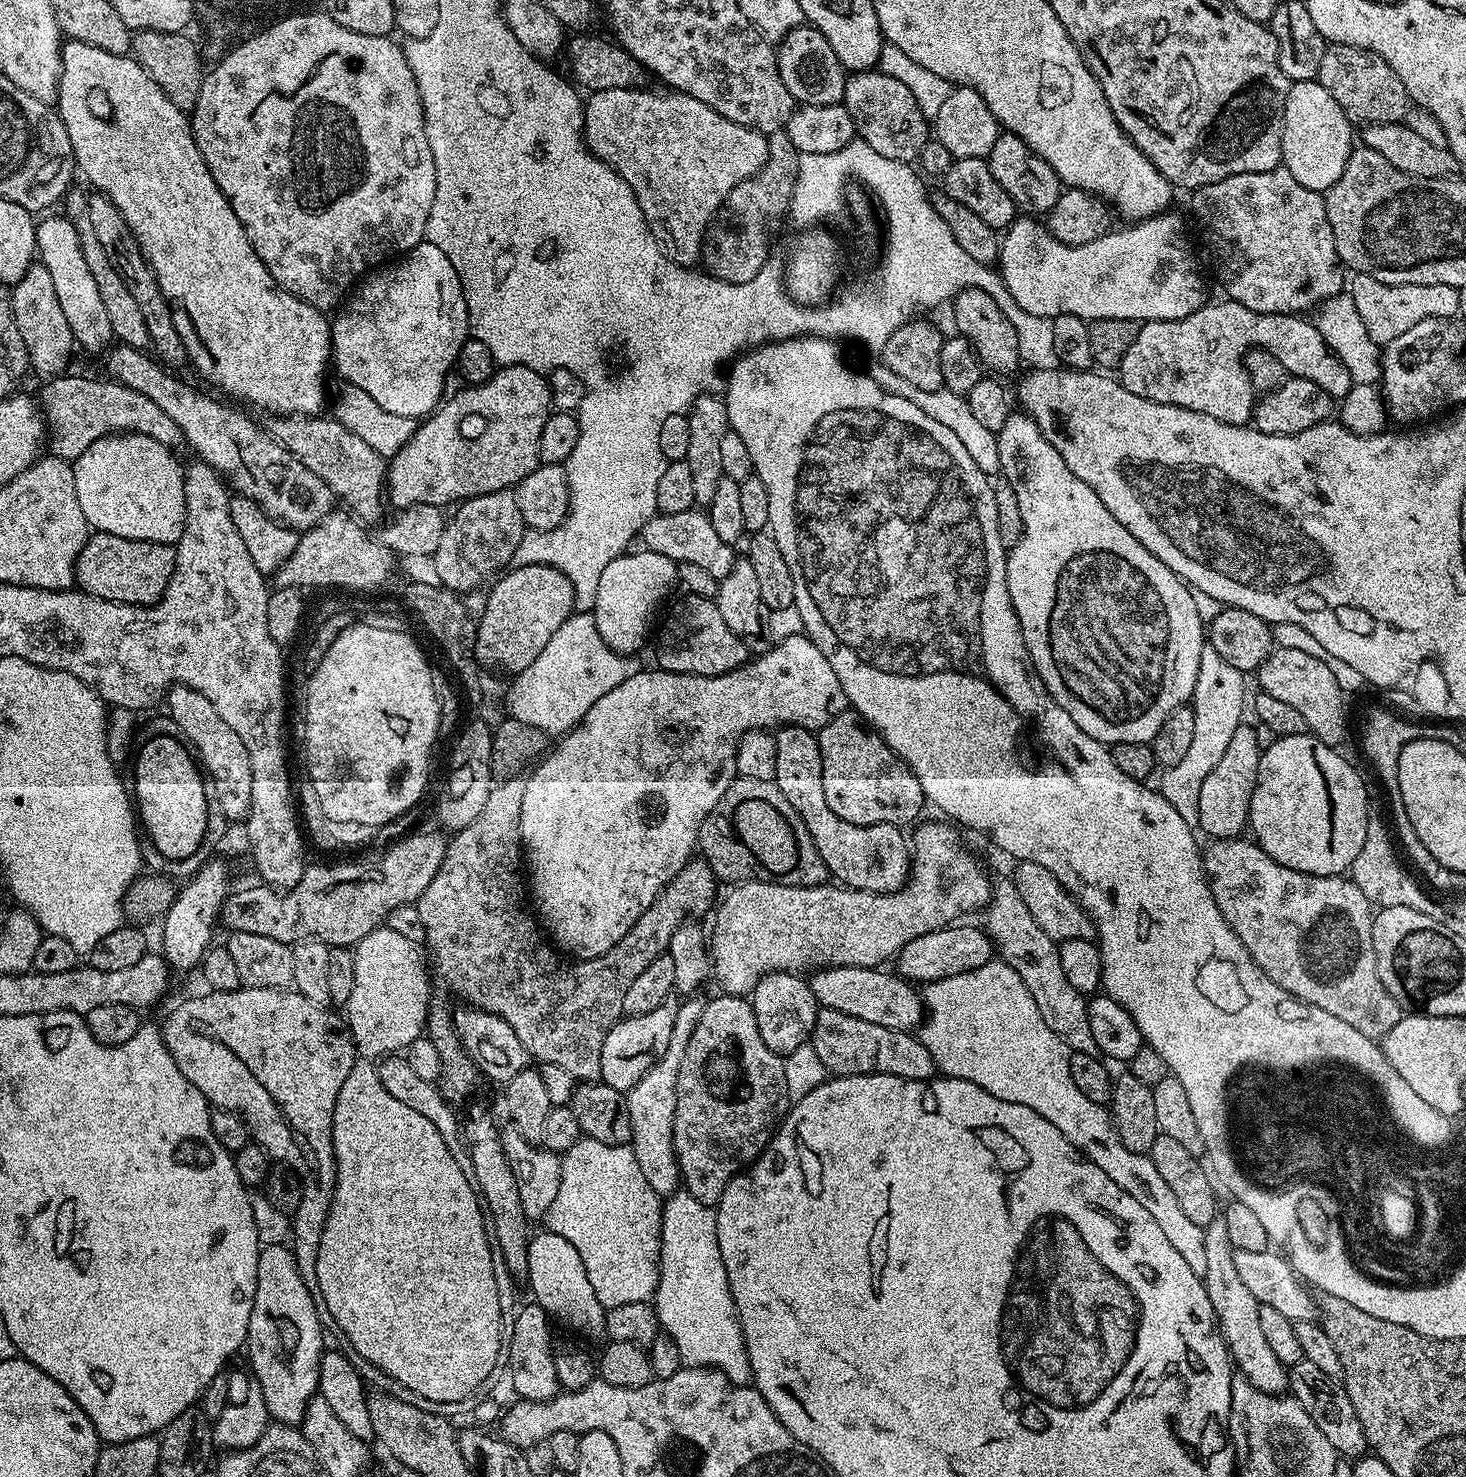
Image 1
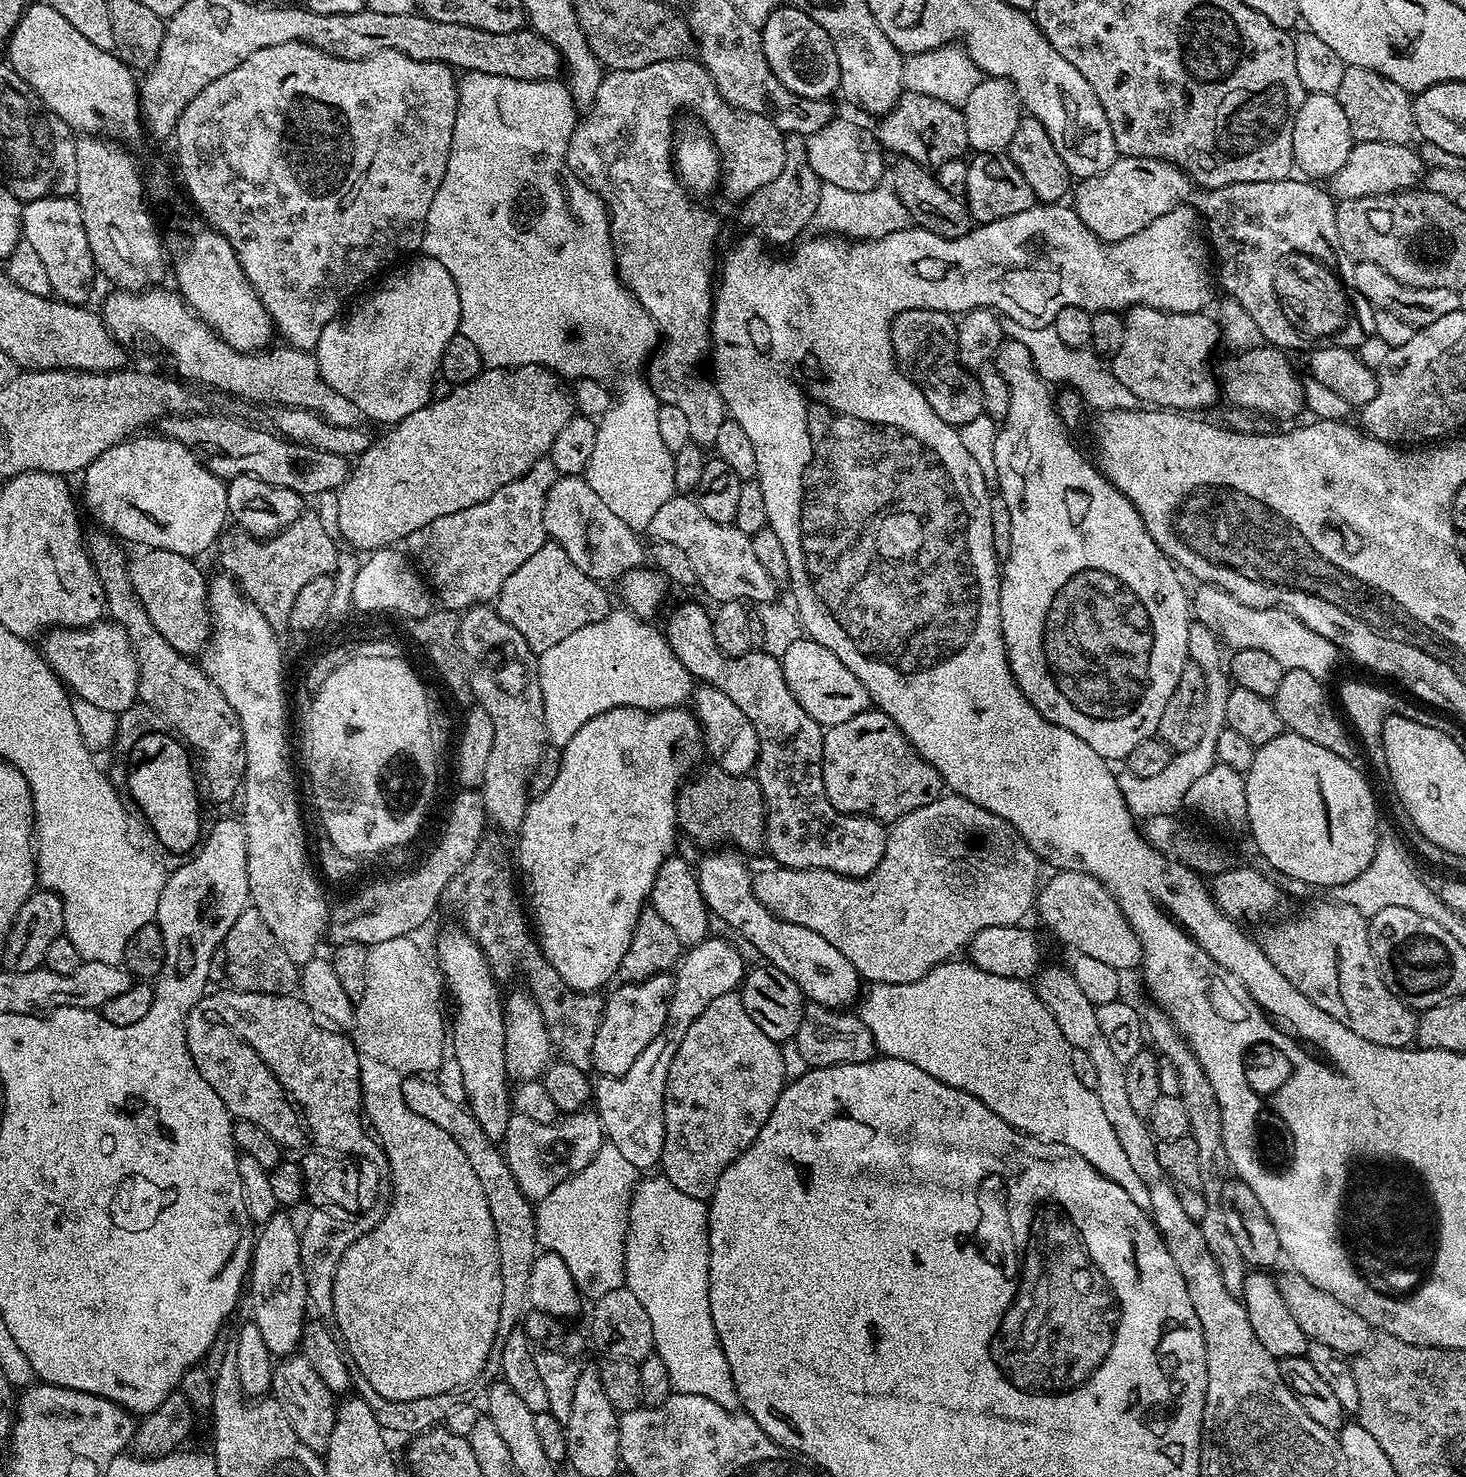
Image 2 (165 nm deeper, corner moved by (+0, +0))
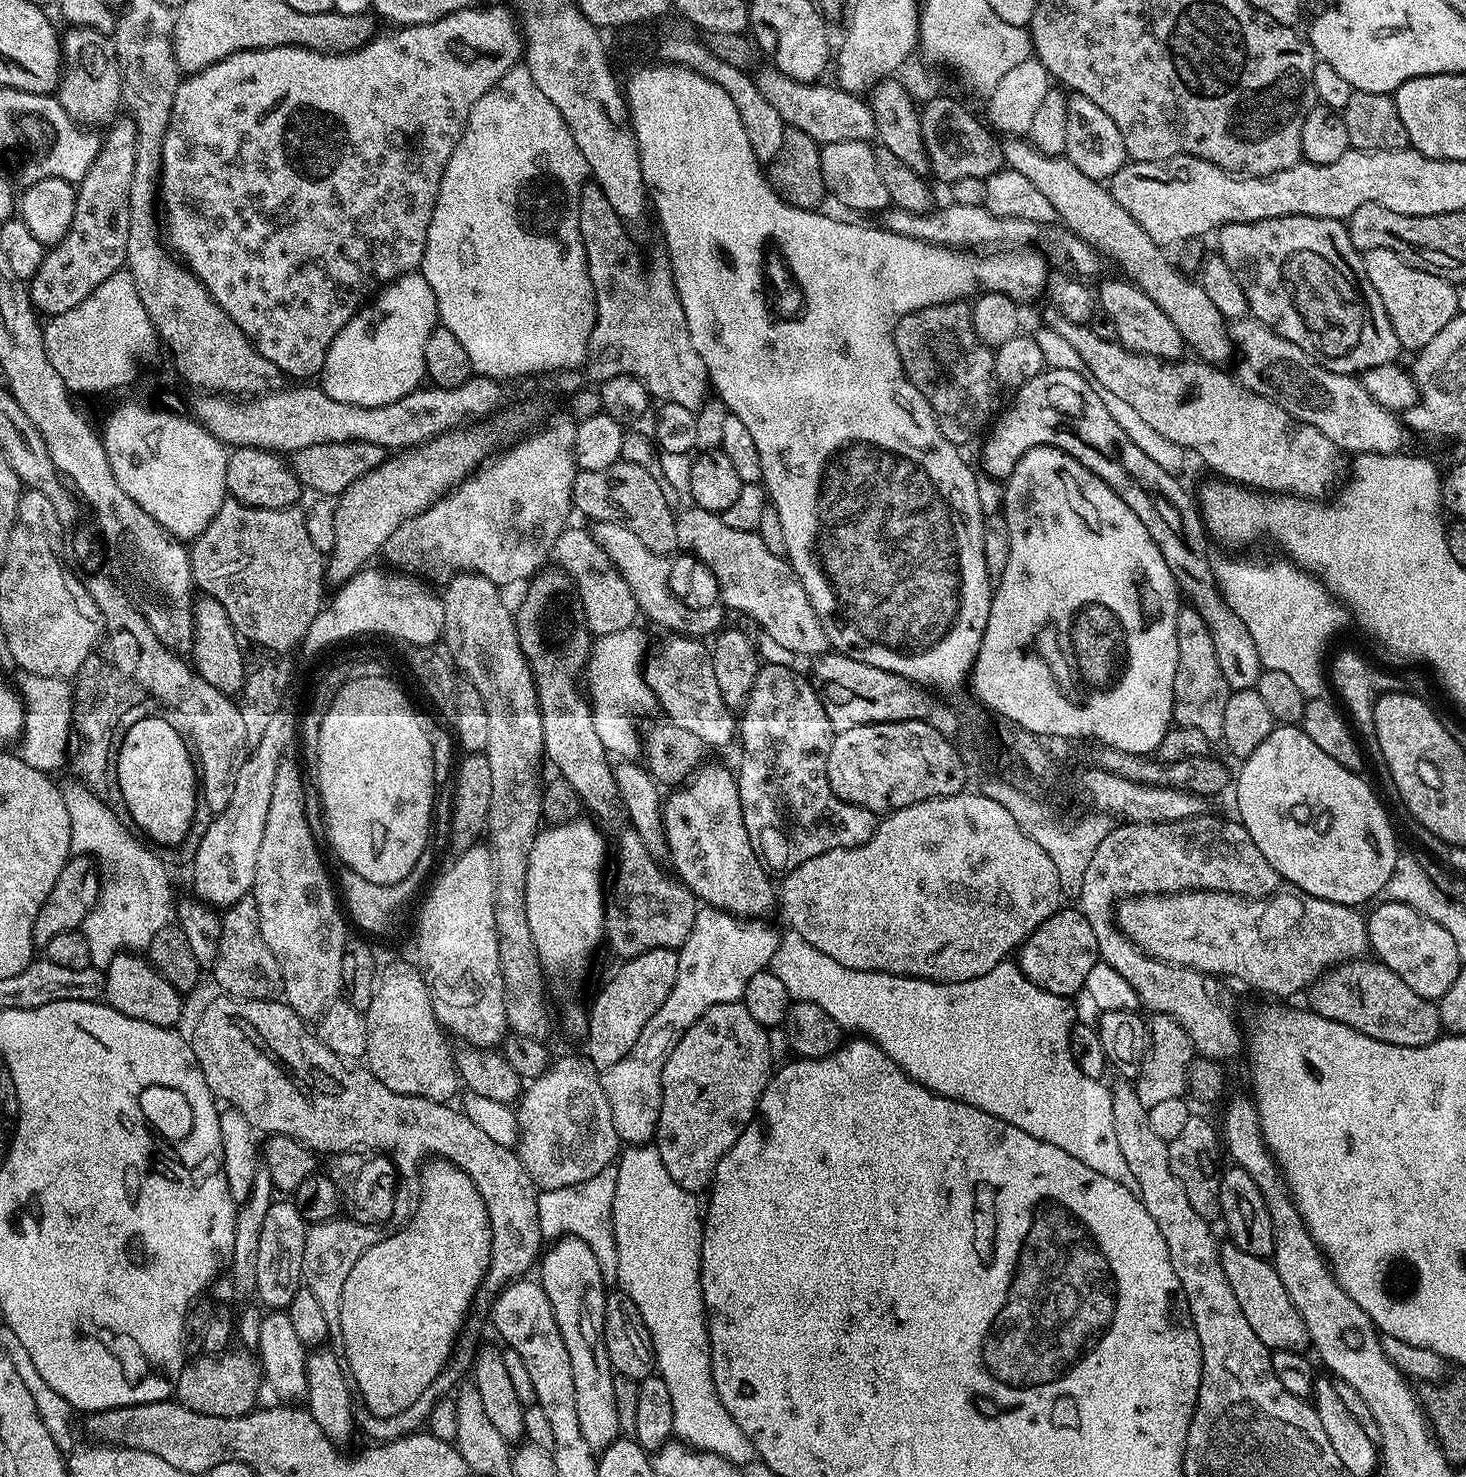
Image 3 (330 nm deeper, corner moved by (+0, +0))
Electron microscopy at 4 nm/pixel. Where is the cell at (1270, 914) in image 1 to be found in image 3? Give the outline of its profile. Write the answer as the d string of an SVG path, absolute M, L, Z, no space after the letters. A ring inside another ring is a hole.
M1367 959L1350 960L1346 964L1337 964L1329 968L1307 989L1307 1007L1322 1018L1342 1022L1374 1038L1378 1042L1390 1042L1403 1048L1421 1048L1439 1040L1442 1035L1440 1027L1440 1009L1435 1003L1423 1000L1394 970L1379 962L1367 964Z

